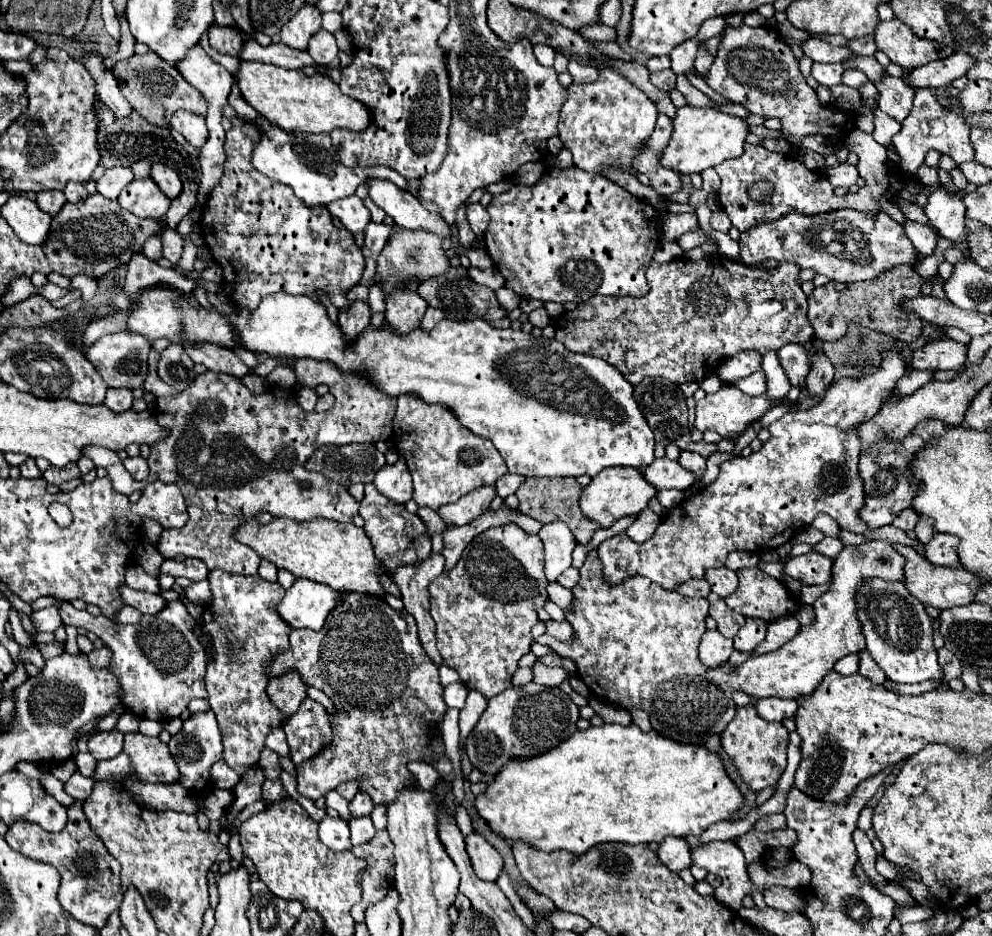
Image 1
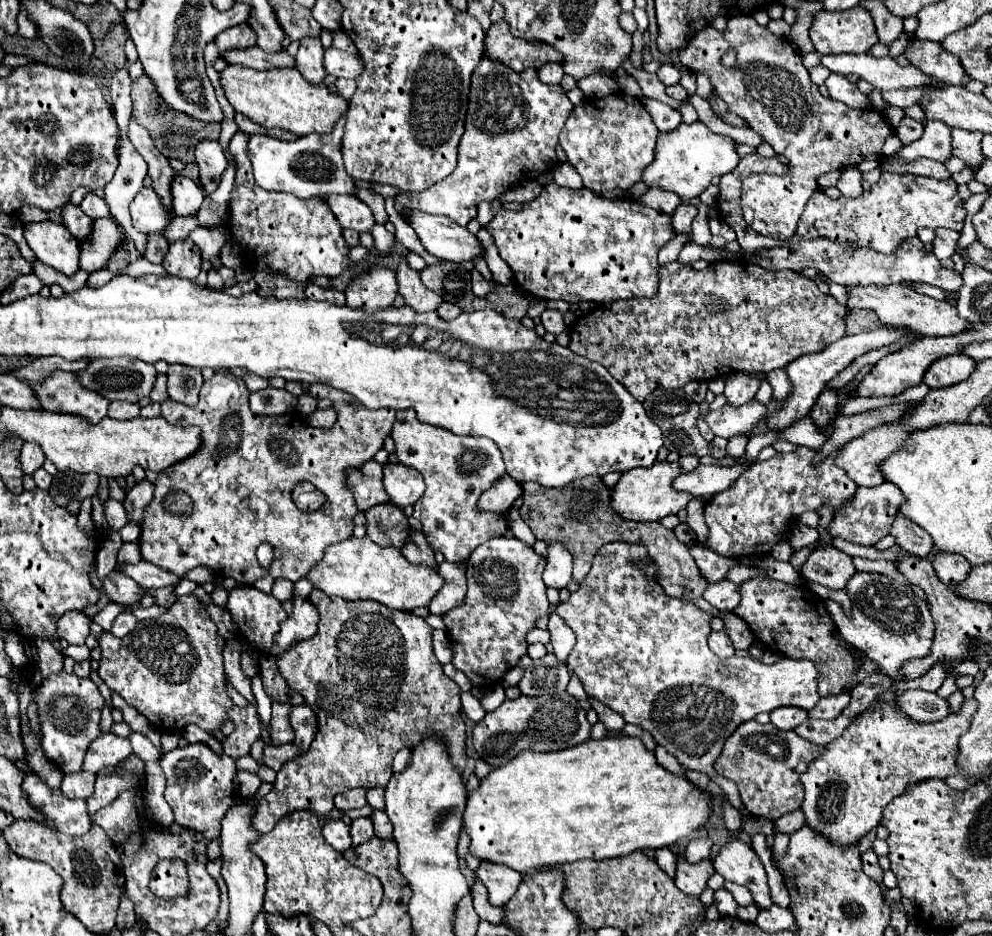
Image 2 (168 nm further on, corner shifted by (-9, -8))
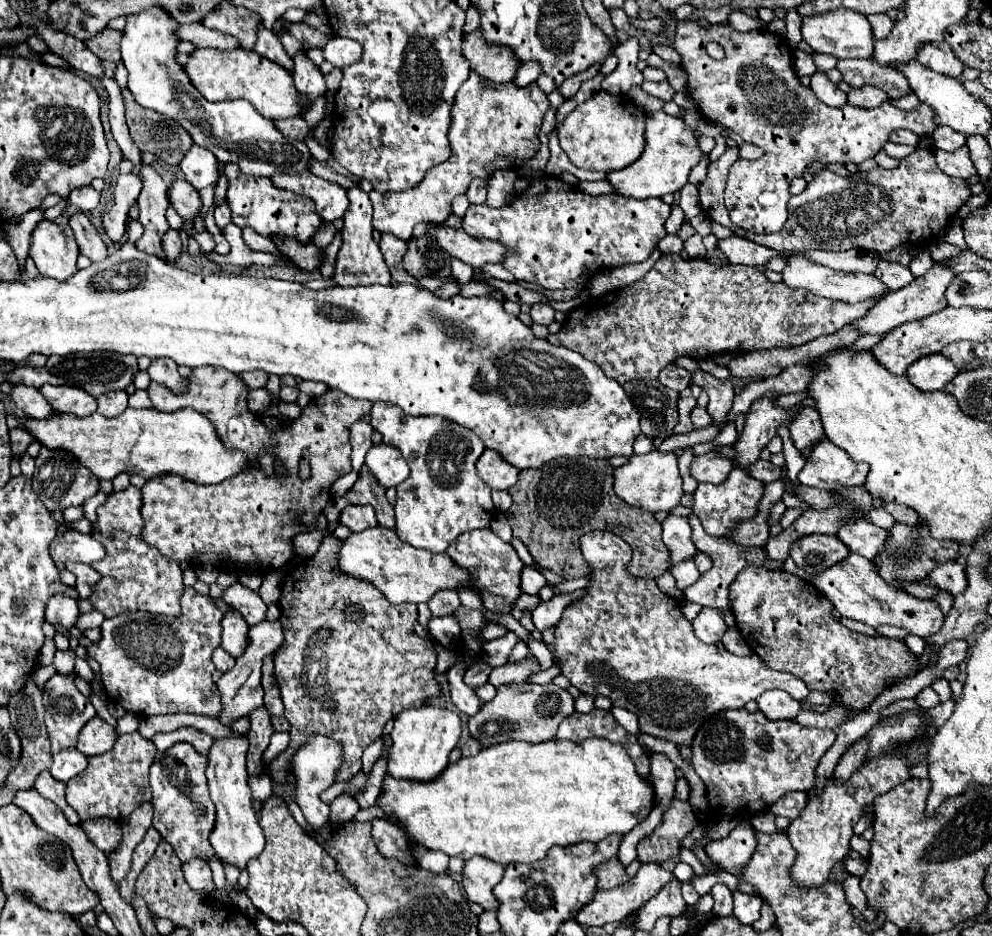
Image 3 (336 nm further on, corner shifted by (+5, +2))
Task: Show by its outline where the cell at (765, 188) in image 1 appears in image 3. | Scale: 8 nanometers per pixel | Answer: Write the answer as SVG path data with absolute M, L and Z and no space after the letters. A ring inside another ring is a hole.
M679 21L675 31L675 49L681 53L683 69L687 71L687 93L699 107L699 113L707 121L721 123L729 129L733 129L743 141L753 143L763 149L763 157L757 161L737 159L729 169L729 181L725 187L725 205L729 209L731 221L747 231L753 233L775 233L783 227L787 221L787 201L791 197L789 183L795 177L801 177L805 167L811 163L863 163L865 159L875 157L883 145L889 141L889 133L895 129L909 129L917 137L925 137L927 133L933 133L937 127L935 113L927 103L919 103L915 109L905 111L893 105L891 99L887 99L883 105L875 109L857 109L851 105L843 107L827 107L821 103L815 93L801 85L799 77L793 71L791 63L791 51L787 53L787 41L779 35L773 35L769 31L747 31L737 33L727 23L723 25L711 25L709 29L703 29L695 21ZM709 41L719 43L725 49L725 59L717 61L707 55L705 45Z

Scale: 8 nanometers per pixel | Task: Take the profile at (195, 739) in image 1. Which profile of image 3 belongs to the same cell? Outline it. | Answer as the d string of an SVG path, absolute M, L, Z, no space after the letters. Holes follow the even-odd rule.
M177 743L171 749L157 753L151 765L151 789L153 789L153 827L161 837L173 845L177 857L187 863L191 859L219 859L209 843L209 835L215 827L215 805L209 797L205 781L205 757L199 755L189 743Z

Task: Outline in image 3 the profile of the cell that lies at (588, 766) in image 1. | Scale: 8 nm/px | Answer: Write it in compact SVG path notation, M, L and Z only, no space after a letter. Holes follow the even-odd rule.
M553 739L537 745L509 741L485 747L473 757L461 757L449 763L433 781L409 781L385 775L375 805L383 809L387 819L403 827L407 837L425 849L443 851L463 861L481 855L495 863L509 865L539 861L547 857L553 845L565 847L579 841L599 843L611 833L625 835L655 807L653 797L651 783L637 777L635 765L621 745L613 745L605 739L589 739L581 745Z

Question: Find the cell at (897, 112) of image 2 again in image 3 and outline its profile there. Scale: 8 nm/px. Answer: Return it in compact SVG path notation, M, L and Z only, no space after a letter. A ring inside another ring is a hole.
M913 92L907 94L901 99L892 100L892 101L896 107L899 107L905 110L914 109L919 104L919 99Z

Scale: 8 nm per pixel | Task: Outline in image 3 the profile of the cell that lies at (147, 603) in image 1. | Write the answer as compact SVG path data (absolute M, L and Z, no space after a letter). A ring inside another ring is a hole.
M69 561L69 563L65 563L65 569L71 571L71 573L77 577L77 585L75 585L75 589L79 591L81 599L89 597L93 585L101 579L99 573L97 573L95 569L91 569L89 565L85 565L85 563L73 563L73 561Z

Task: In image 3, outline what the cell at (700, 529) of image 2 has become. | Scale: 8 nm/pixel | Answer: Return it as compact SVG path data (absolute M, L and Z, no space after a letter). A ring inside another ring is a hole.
M695 515L689 517L689 523L691 523L691 527L693 527L693 543L697 545L699 551L705 551L705 553L713 559L715 567L711 567L709 571L705 571L705 573L699 577L697 583L693 583L691 587L687 587L687 589L683 591L683 593L685 593L685 599L687 599L689 603L697 603L697 605L701 605L701 607L713 607L713 609L729 611L729 609L731 609L731 603L729 603L729 585L733 583L735 575L737 575L743 567L747 567L749 563L763 565L763 561L765 561L765 551L763 551L761 547L739 547L739 545L735 545L733 541L729 541L729 539L725 539L725 537L719 539L719 537L707 535Z

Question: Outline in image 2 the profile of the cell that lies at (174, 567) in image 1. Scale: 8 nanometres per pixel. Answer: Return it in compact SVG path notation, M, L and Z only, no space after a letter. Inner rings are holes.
M141 561L137 565L117 565L119 571L135 579L143 589L163 589L163 587L177 587L181 583L181 577L177 577L171 571L165 571L161 567L155 567L149 561Z

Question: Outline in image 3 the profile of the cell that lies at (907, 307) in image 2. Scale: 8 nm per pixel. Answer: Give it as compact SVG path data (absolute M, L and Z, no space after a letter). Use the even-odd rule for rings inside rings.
M787 257L787 267L781 271L783 275L783 283L789 285L791 289L803 287L807 291L811 291L813 295L819 297L827 297L827 299L835 299L835 301L849 301L849 303L857 303L857 301L865 301L869 297L881 297L887 293L885 285L875 279L873 275L865 275L865 273L845 273L845 271L833 271L829 267L823 267L807 257Z

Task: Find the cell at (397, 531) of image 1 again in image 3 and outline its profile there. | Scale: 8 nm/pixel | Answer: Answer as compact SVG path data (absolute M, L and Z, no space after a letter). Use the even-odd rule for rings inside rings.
M349 505L349 507L345 507L343 513L341 513L341 517L339 517L339 521L341 521L343 525L347 525L347 527L349 527L351 531L355 531L355 533L365 531L365 529L377 525L377 517L375 517L373 509L369 509L369 505L367 505L367 507L363 507L363 505L361 505L361 507L359 507L359 505Z

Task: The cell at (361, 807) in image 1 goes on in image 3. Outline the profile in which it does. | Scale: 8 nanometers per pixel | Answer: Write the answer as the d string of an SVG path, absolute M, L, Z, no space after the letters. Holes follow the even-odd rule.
M373 819L371 823L373 823L375 845L383 857L389 857L389 859L393 857L405 867L417 865L417 859L411 855L409 839L405 837L405 833L401 833L401 829L397 829L397 825L385 819Z

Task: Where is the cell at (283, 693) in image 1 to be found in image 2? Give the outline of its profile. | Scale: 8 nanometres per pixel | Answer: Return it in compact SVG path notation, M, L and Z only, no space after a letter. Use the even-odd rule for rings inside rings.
M273 701L273 719L271 719L271 743L291 743L293 741L293 727L289 721L293 705L291 703L279 703Z

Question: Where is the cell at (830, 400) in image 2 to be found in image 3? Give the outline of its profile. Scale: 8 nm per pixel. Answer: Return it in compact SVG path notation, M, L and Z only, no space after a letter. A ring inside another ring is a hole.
M813 407L801 409L797 419L789 425L789 431L791 431L791 439L799 451L813 449L819 441L825 439L823 425L821 425L817 411Z

